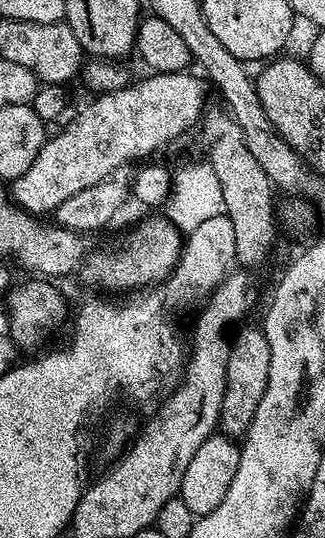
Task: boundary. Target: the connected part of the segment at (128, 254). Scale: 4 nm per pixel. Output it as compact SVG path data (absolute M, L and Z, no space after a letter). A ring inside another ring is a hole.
M158 215L153 219L145 220L130 237L125 249L119 250L117 253L103 253L100 257L95 259L90 258L81 269L84 279L95 285L101 285L105 289L111 291L125 291L121 293L127 293L129 289L147 289L151 286L156 286L162 280L164 280L170 272L174 270L177 264L180 262L180 255L183 250L183 235L176 226L169 219L163 215Z

